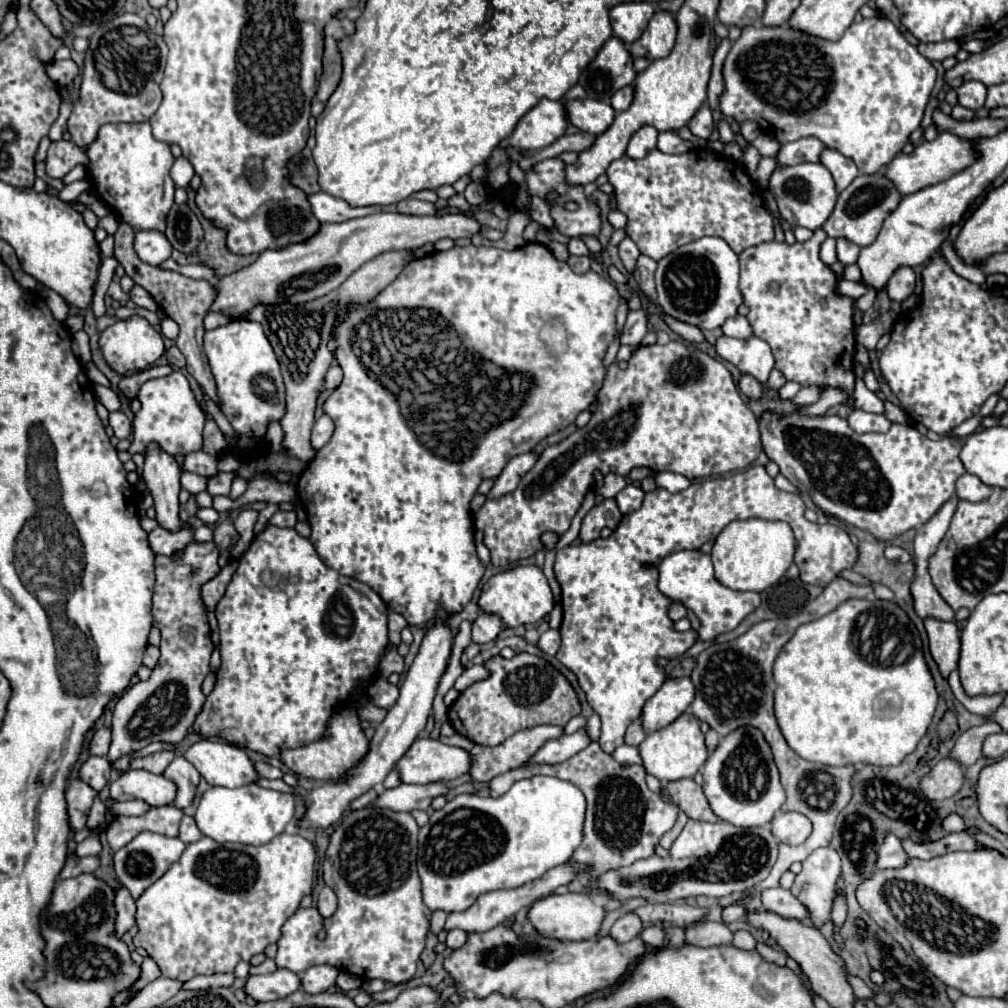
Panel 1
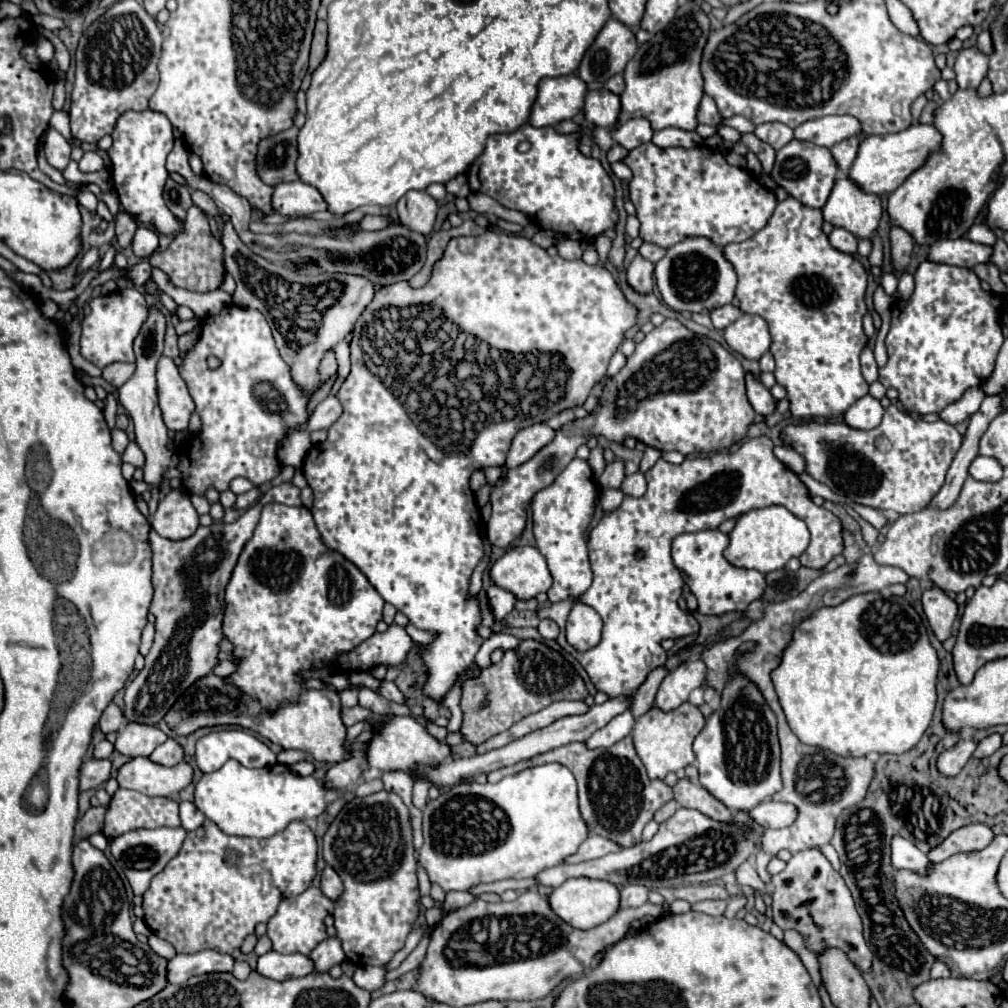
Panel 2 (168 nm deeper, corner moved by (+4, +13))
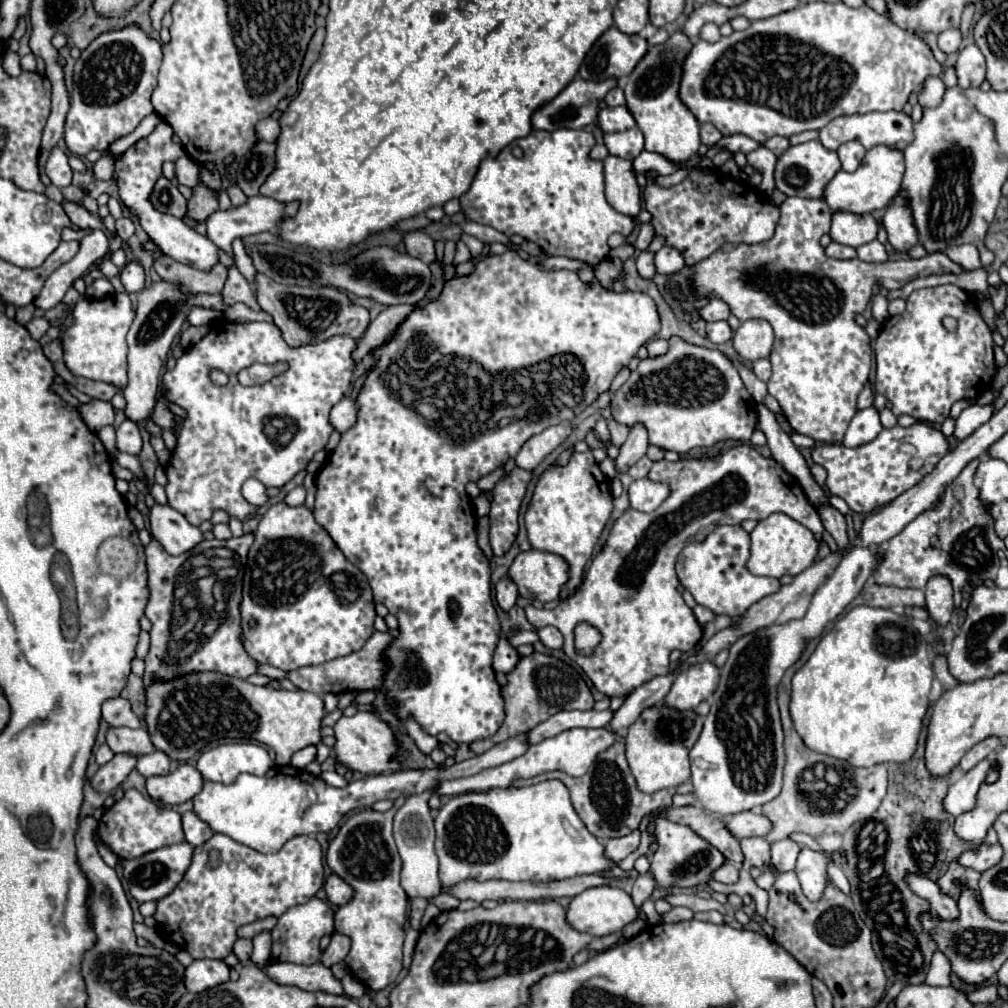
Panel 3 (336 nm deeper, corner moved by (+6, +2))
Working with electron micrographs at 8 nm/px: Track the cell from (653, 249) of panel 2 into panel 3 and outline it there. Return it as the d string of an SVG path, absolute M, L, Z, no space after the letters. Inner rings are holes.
M662 246L656 256L654 256L654 266L656 266L656 272L658 274L672 274L672 272L678 272L682 270L686 264L684 264L684 258L680 256L680 252L676 252L676 248L672 246Z

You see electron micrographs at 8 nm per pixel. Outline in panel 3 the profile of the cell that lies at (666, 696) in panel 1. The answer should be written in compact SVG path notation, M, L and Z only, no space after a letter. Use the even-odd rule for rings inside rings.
M702 662L688 668L674 680L664 704L676 710L694 710L700 702L714 694L718 676L720 670L714 662Z

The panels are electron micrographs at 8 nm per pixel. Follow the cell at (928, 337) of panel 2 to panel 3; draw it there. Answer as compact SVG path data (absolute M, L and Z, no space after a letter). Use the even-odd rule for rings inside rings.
M952 284L914 290L906 300L906 310L884 322L873 346L876 361L874 388L892 402L892 412L896 416L908 414L916 420L942 424L950 416L954 402L962 398L976 400L996 374L990 328L982 320L972 296ZM946 316L956 318L956 332L948 332L942 326Z

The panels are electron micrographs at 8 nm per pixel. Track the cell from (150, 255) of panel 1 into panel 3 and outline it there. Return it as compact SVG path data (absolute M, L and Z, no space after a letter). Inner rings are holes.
M138 260L128 262L122 268L120 278L122 278L122 284L128 292L140 292L144 288L144 268L142 268L142 264Z

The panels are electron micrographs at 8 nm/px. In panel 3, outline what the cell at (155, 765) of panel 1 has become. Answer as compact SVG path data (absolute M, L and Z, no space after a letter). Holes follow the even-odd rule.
M110 728L106 734L106 740L114 754L130 754L130 756L138 758L138 756L144 756L144 754L150 754L156 750L148 732L142 728L138 728L138 730Z

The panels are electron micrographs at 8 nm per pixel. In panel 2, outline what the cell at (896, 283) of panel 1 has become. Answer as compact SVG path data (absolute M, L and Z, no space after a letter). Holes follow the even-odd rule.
M898 225L890 227L890 243L892 243L892 263L896 269L906 269L910 263L910 255L914 249L914 239L908 231Z

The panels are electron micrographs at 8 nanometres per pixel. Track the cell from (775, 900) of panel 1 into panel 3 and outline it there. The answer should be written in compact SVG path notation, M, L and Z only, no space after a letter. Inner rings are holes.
M728 862L728 864L724 864L724 868L718 868L712 874L712 878L722 884L736 884L738 882L738 868L736 868L736 864Z

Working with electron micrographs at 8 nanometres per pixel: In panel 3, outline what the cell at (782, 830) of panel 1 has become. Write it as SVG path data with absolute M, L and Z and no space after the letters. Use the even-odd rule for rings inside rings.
M740 812L728 818L726 822L728 830L736 838L748 838L748 836L766 836L772 830L772 822L764 814L756 812Z

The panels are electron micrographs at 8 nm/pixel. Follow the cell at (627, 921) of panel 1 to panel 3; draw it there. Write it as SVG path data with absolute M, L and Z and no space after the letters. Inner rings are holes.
M640 874L640 876L636 878L630 896L632 896L632 900L634 900L634 904L636 904L638 910L642 908L644 900L648 900L648 898L652 896L652 892L654 892L654 888L656 888L654 884L656 884L656 882L654 882L652 876L648 876L648 874Z

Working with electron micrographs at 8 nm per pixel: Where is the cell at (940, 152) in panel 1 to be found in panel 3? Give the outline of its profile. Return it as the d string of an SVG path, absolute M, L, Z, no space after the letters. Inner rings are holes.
M874 146L866 152L862 164L856 172L836 172L836 176L830 180L830 184L824 190L824 202L830 206L830 210L846 210L854 214L868 214L878 208L886 208L894 196L900 192L900 182L904 174L904 154L902 150L896 150L892 146Z

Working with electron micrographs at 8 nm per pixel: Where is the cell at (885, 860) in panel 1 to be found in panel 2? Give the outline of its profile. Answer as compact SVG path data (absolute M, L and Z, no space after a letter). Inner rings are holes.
M894 837L892 839L892 865L896 869L908 869L914 871L922 877L926 877L926 873L930 873L930 859L910 841L902 839L902 837Z

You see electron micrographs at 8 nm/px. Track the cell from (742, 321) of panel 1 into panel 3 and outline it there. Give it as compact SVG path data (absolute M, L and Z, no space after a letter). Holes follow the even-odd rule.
M724 320L708 322L706 324L706 334L714 344L722 344L722 342L728 342L732 338L732 328Z

